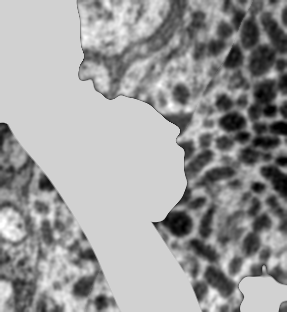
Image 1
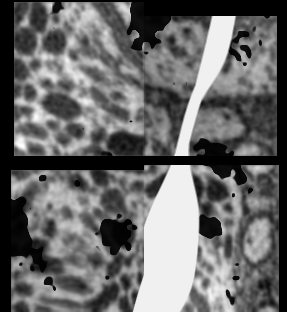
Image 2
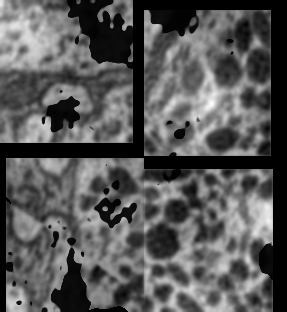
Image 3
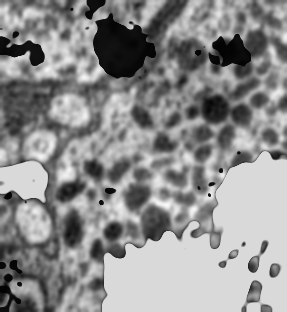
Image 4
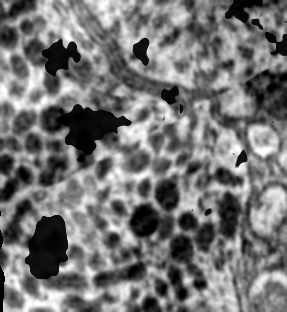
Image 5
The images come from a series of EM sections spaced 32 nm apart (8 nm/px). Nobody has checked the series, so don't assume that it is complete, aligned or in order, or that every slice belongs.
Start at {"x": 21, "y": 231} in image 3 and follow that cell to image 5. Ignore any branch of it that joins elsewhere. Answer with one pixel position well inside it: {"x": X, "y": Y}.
{"x": 271, "y": 210}

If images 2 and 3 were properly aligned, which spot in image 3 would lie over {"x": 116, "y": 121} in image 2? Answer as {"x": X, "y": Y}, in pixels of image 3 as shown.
{"x": 181, "y": 148}

